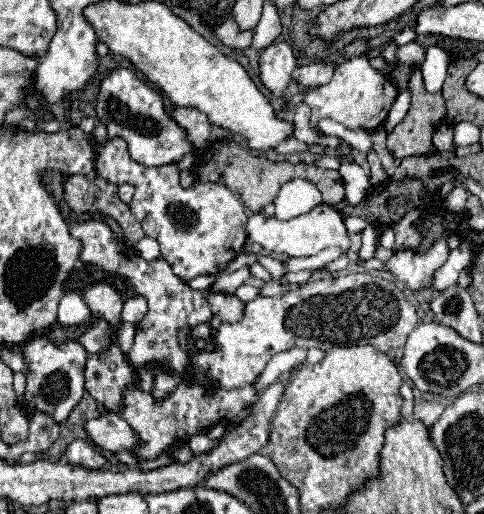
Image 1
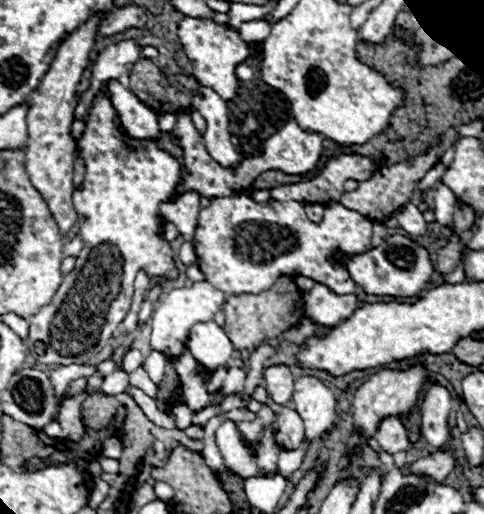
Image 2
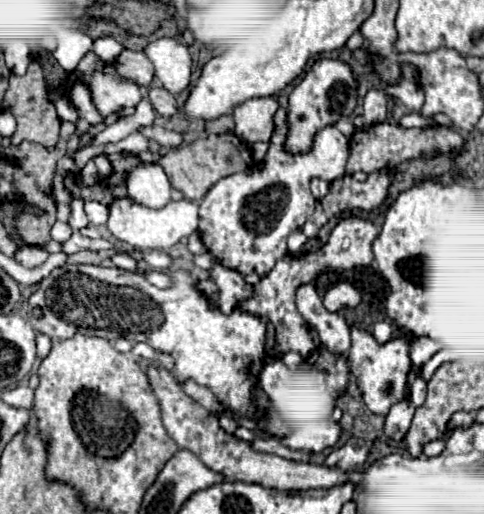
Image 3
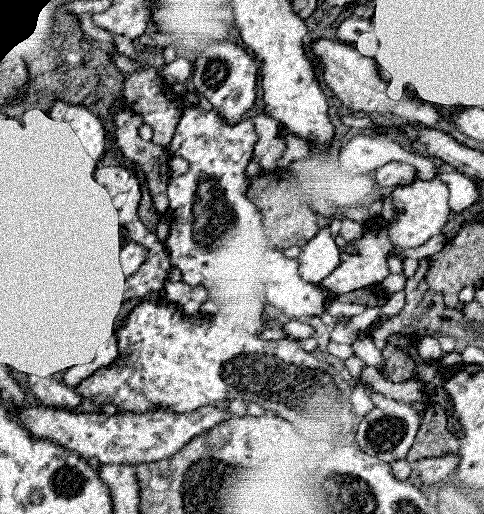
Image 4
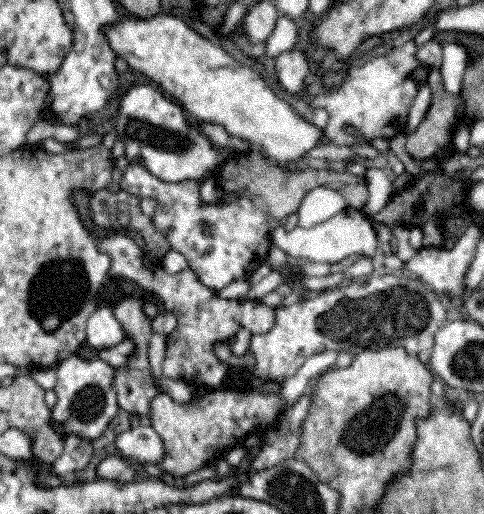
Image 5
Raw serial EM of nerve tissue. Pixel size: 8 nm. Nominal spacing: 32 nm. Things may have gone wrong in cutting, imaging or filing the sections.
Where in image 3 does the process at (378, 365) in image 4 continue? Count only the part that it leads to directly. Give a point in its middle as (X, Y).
(60, 231)

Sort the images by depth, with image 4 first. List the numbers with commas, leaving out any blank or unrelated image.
4, 2, 3, 1, 5

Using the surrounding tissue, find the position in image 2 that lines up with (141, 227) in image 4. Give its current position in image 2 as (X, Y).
(258, 170)

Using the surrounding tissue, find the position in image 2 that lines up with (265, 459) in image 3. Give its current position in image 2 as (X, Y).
(72, 79)

